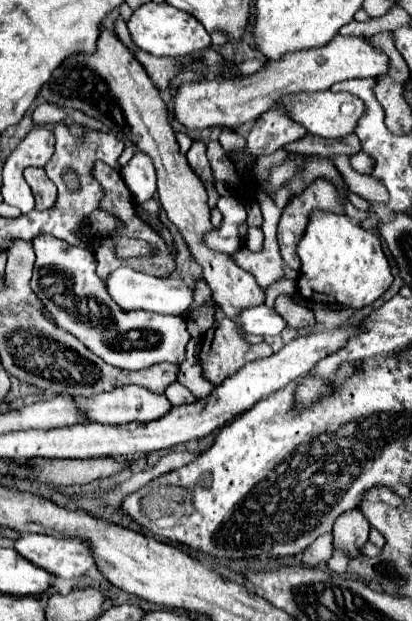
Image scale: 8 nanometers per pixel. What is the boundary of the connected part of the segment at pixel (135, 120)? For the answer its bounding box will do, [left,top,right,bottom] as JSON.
[41,27,261,343]

